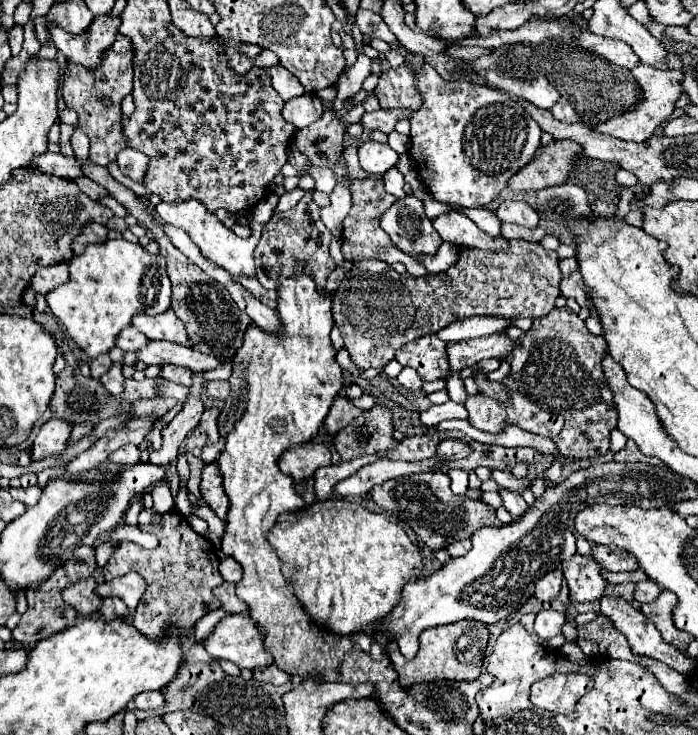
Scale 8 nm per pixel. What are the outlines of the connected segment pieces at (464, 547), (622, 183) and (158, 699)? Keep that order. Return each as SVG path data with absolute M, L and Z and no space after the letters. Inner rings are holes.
M458 540L446 546L446 550L450 552L450 556L464 556L470 550L470 540Z
M620 168L616 173L616 181L620 187L631 187L638 183L638 178L631 172Z
M144 692L138 698L134 698L134 706L140 710L154 710L164 704L162 692Z

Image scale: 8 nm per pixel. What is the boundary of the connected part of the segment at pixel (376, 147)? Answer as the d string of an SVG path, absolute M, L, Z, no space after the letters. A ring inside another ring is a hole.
M362 142L358 148L360 166L368 174L384 174L398 162L398 154L388 144L378 142Z

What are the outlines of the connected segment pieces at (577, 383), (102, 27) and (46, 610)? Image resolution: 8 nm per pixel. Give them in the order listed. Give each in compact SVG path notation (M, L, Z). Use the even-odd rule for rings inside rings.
M554 308L548 316L536 318L532 328L520 338L514 346L514 352L506 356L506 360L512 364L510 376L518 382L520 392L526 398L532 398L542 410L558 412L564 416L566 426L562 434L554 438L558 450L562 456L568 458L596 458L600 454L606 454L610 448L610 432L616 428L616 406L612 400L612 390L606 382L602 360L606 356L606 340L602 336L592 336L584 322L578 318L576 312L568 308Z
M100 16L94 18L92 26L80 36L68 34L60 26L52 26L50 34L58 52L62 52L68 62L80 64L88 70L96 70L102 62L104 50L108 50L114 42L118 34L118 26L120 26L120 18Z
M86 548L86 554L82 554L82 556L78 554L76 560L66 562L64 566L58 566L58 570L46 580L46 584L42 586L40 592L30 592L28 594L28 610L22 614L20 622L12 630L12 640L18 642L24 648L30 648L38 640L48 638L48 636L52 636L52 634L56 634L56 632L72 626L78 614L76 614L76 610L72 606L68 606L62 600L62 590L68 588L74 582L80 582L84 578L90 578L94 574L94 566L98 566L96 564L96 552L94 552L94 548Z

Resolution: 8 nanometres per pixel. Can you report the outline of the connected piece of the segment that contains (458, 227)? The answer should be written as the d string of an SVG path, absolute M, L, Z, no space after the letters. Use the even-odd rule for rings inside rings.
M446 212L434 220L434 228L444 242L452 242L464 248L480 250L508 250L508 242L502 236L490 236L482 232L468 216L458 212Z

